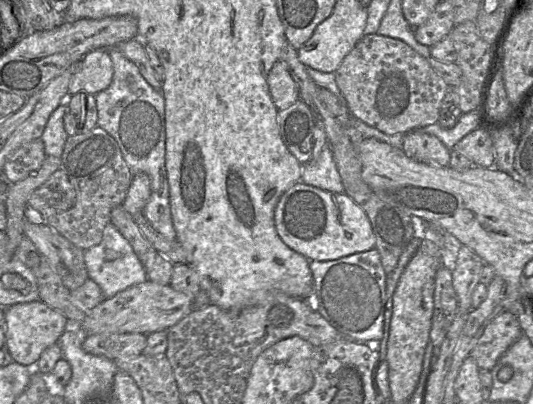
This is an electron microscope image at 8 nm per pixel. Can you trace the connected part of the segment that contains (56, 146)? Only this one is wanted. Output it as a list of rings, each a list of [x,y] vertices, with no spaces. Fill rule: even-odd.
[[[66,94],[61,104],[52,112],[44,128],[41,140],[44,143],[47,156],[62,157],[68,134],[64,128],[64,115],[69,112],[71,95]]]

